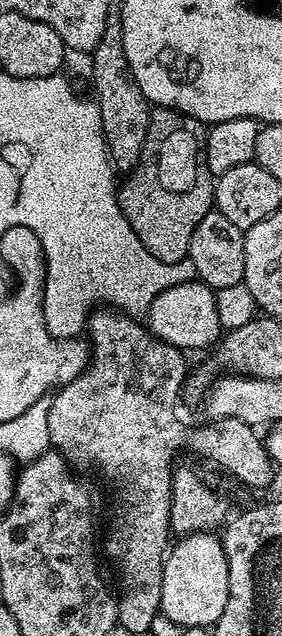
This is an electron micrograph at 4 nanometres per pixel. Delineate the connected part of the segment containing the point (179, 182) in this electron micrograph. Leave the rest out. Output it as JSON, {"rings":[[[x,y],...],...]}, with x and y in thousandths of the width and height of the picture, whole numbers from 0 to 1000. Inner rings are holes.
{"rings":[[[546,168],[528,179],[528,209],[500,253],[440,278],[415,316],[493,381],[564,412],[621,417],[660,407],[691,355],[720,349],[762,321],[762,278],[734,261],[730,197],[624,176]],[[684,333],[699,333],[684,340]]]}

